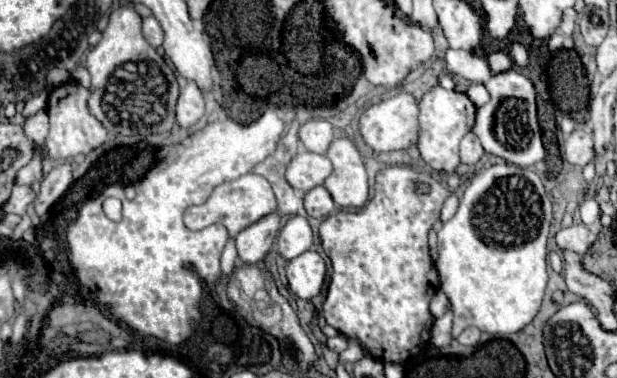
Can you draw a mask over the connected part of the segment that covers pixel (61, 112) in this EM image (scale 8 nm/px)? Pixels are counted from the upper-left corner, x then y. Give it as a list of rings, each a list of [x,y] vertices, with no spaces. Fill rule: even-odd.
[[[76,81],[64,83],[60,87],[54,87],[48,97],[48,117],[50,117],[50,133],[46,137],[46,157],[56,161],[56,159],[66,159],[74,157],[80,153],[90,153],[92,149],[100,147],[106,141],[106,129],[100,125],[96,117],[92,117],[86,109],[88,101],[88,89],[82,87]]]

